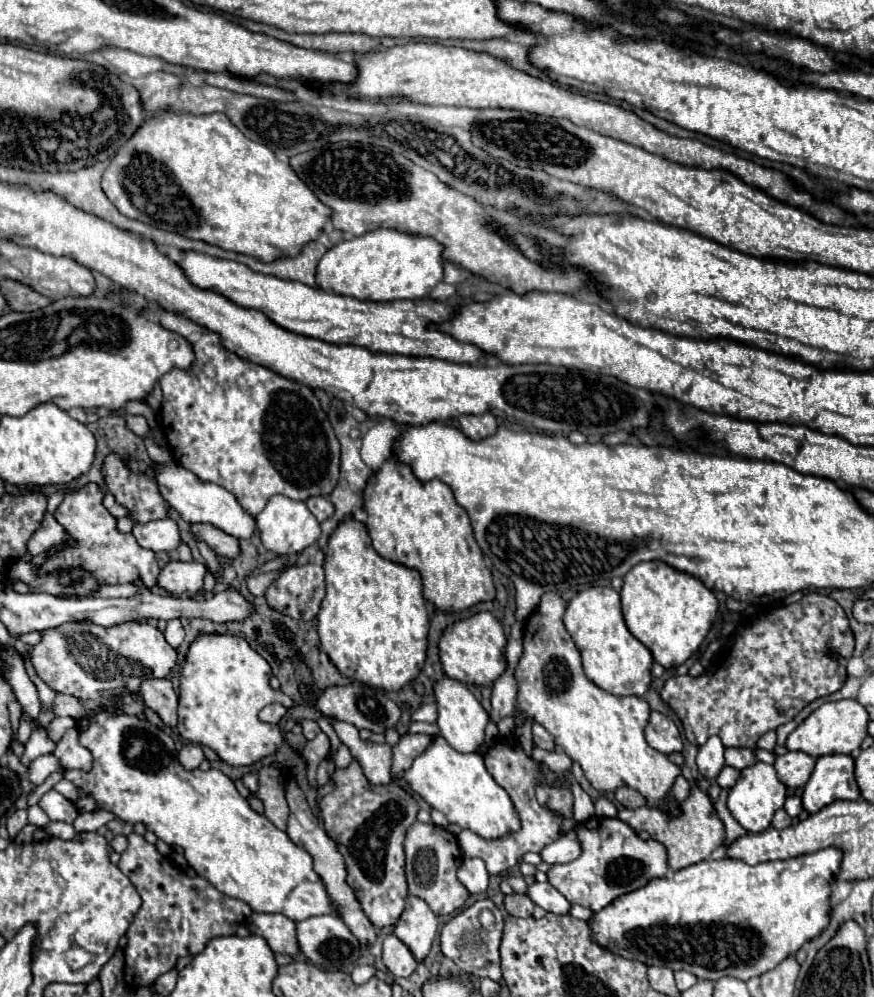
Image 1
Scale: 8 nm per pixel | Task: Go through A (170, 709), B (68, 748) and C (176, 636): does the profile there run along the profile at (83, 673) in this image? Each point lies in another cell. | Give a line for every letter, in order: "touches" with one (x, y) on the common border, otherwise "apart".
A: touches (151, 678)
B: apart
C: touches (167, 642)

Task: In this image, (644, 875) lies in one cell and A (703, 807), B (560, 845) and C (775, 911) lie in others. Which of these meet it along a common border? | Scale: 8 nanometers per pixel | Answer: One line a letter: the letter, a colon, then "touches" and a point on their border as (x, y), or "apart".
A: touches (666, 851)
B: touches (577, 856)
C: touches (632, 890)

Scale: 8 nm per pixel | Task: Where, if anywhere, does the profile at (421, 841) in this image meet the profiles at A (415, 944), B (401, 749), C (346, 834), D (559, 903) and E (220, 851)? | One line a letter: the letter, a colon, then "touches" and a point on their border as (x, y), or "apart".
A: touches (426, 903)
B: apart
C: touches (405, 856)
D: apart
E: apart

